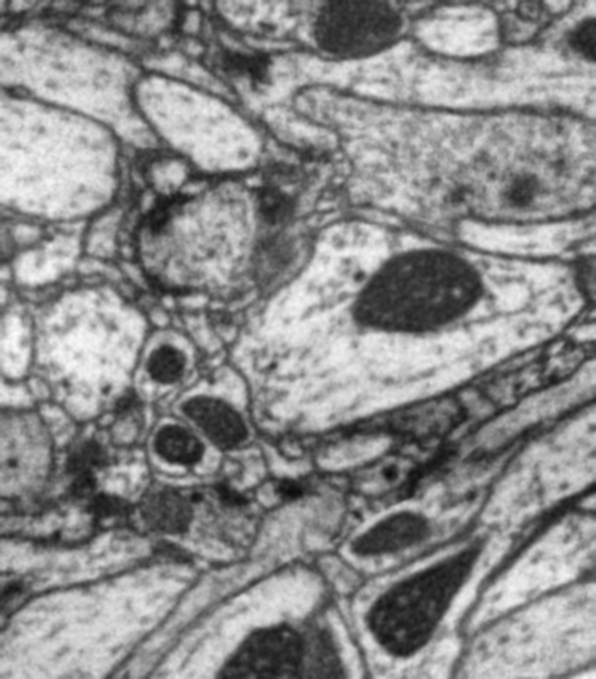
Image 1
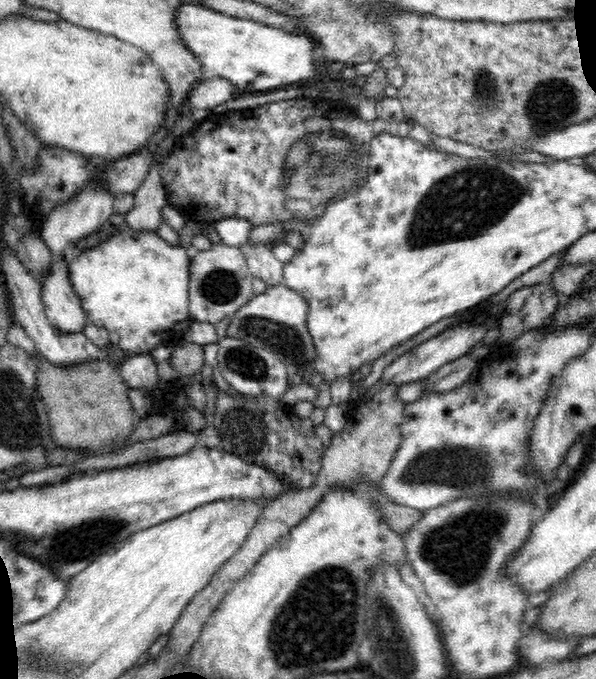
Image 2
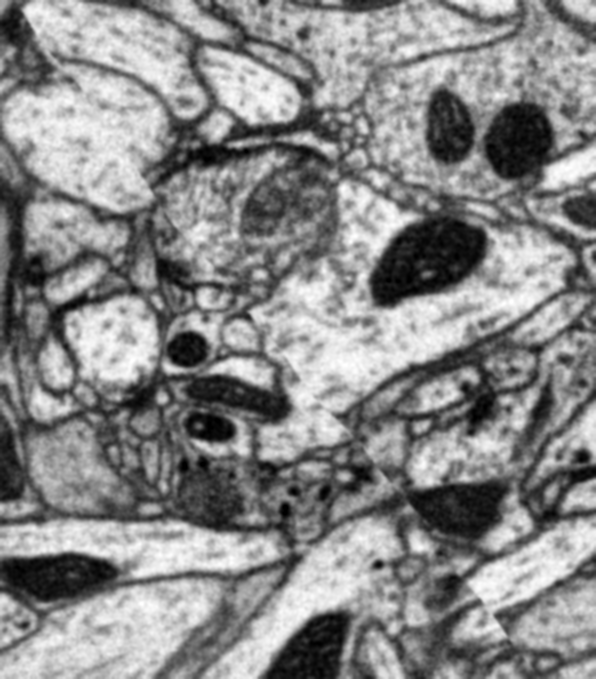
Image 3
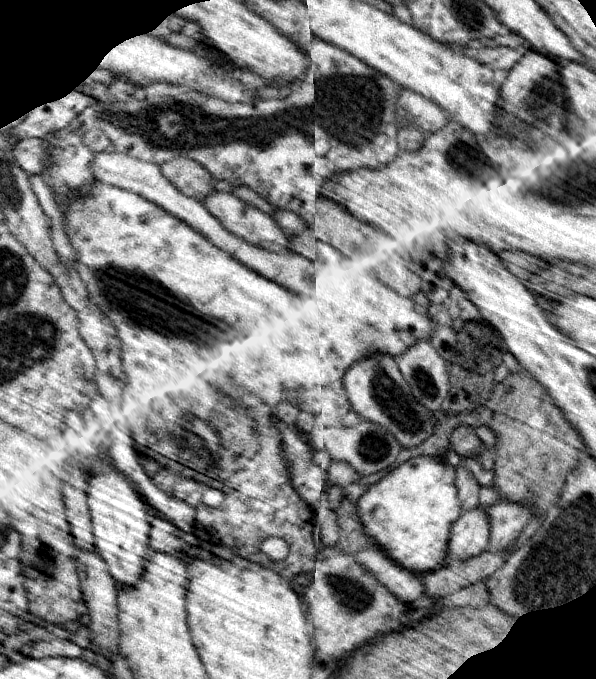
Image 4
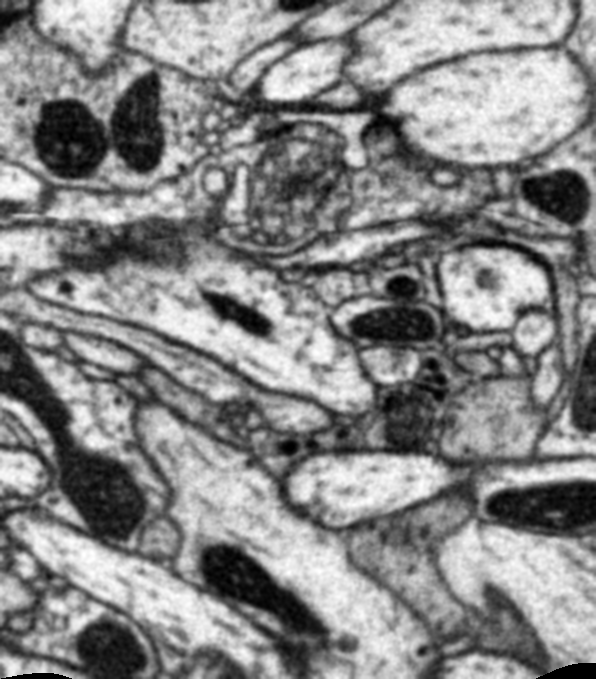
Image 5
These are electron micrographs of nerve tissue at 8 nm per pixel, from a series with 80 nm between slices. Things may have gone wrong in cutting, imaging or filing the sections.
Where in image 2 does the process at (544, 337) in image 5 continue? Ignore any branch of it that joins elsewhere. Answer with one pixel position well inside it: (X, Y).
(65, 314)

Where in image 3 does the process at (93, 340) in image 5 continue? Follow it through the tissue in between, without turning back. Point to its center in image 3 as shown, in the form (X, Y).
(443, 389)

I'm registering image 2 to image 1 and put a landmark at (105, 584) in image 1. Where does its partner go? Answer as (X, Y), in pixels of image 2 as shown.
(189, 511)

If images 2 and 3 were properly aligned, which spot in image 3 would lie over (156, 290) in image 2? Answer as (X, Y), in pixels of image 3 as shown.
(136, 345)

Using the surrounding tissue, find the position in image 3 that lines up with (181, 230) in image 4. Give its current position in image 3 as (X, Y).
(477, 328)

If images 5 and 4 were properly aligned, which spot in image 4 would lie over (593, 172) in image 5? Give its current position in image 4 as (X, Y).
(351, 634)

